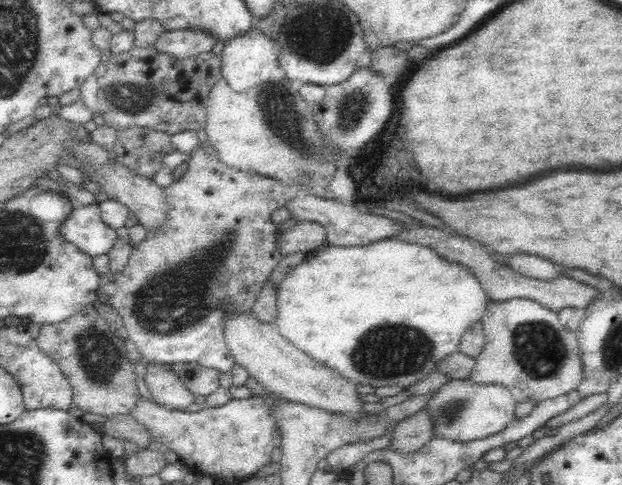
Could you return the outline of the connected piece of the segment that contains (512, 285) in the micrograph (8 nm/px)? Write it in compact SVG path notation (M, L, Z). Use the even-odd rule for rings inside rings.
M414 225L412 229L408 229L406 233L398 235L402 240L410 243L418 242L420 245L432 248L440 254L442 259L446 259L450 263L457 263L472 273L478 283L481 285L485 295L494 301L504 301L512 298L531 299L541 303L542 306L551 309L554 313L562 311L566 307L574 307L585 310L590 303L602 297L602 292L596 286L572 279L567 275L560 275L554 279L532 279L526 278L518 273L514 273L511 269L504 267L497 261L497 254L486 245L476 241L475 239L462 235L448 235L444 231L438 229L426 229L426 227L418 227Z

